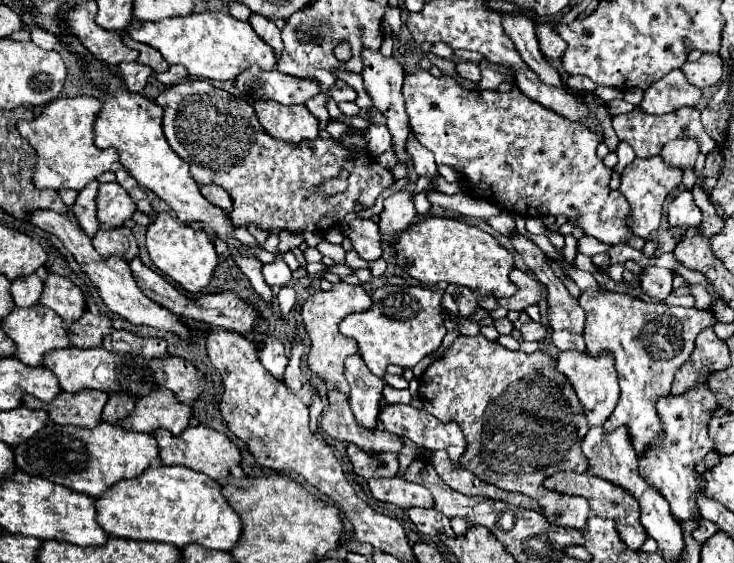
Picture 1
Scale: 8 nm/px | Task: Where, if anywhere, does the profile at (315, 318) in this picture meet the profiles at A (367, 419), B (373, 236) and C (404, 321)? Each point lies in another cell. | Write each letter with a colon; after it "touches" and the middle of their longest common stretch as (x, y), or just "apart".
A: touches (344, 374)
B: apart
C: touches (351, 313)

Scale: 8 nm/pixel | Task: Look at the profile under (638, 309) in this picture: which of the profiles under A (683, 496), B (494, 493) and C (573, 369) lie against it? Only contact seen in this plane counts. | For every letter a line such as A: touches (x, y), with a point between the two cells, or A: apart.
A: touches (660, 421)
B: apart
C: touches (617, 379)

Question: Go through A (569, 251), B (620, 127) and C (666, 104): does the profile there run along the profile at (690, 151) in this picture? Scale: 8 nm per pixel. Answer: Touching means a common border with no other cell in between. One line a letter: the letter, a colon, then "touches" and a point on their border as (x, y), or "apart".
A: apart
B: touches (682, 138)
C: apart

